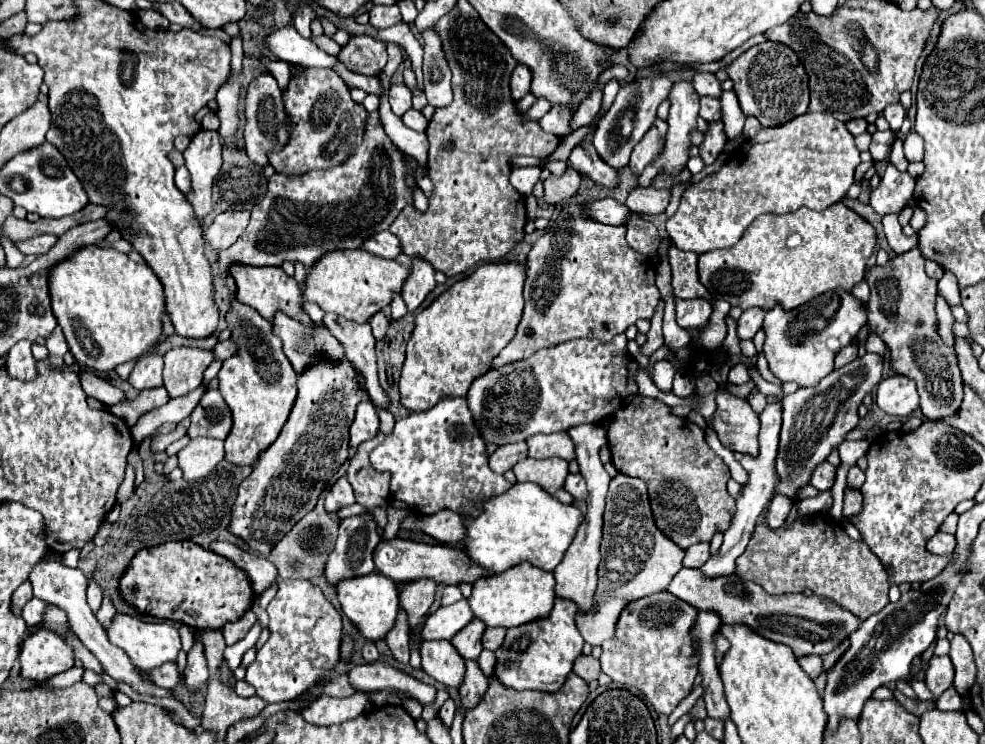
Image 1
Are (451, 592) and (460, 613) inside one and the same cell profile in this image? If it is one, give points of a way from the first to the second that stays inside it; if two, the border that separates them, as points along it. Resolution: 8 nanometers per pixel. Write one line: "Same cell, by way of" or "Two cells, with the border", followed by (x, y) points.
Two cells, with the border (442, 605), (450, 606), (451, 604), (456, 604), (457, 602), (460, 602), (464, 599)

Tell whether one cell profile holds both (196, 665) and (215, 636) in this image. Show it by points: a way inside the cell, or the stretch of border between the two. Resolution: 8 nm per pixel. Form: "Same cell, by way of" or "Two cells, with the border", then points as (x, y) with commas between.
Two cells, with the border (202, 631), (201, 639), (204, 646), (208, 667), (211, 670)

